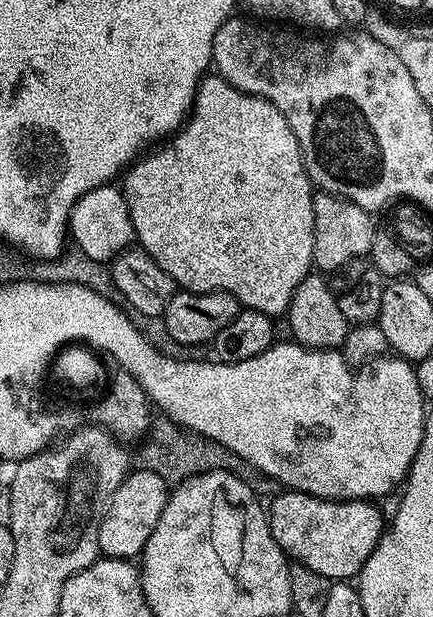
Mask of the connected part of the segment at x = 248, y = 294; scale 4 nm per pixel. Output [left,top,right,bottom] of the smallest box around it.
[122,74,314,318]

